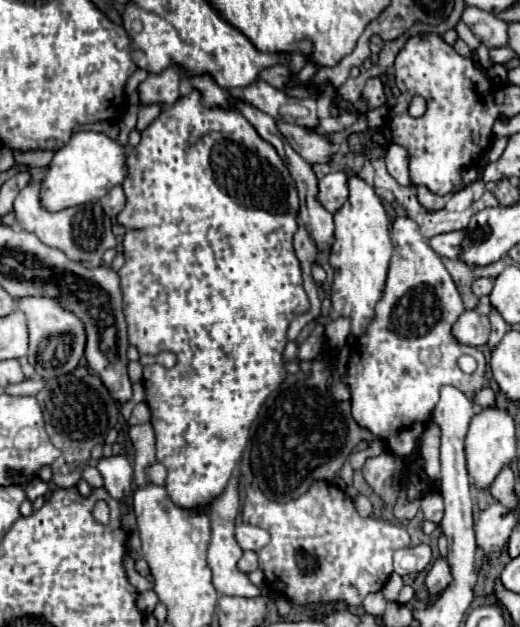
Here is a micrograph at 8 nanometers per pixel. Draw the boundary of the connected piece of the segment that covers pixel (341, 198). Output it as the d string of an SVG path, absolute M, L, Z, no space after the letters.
M335 171L325 175L319 181L319 201L321 205L329 211L329 213L337 213L337 209L341 209L341 205L347 201L349 197L349 189L345 187L349 175L343 171Z

